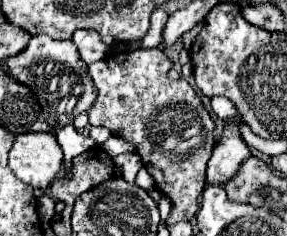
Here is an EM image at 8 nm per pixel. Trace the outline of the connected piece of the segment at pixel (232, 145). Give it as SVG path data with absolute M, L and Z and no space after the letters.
M225 124L223 138L213 150L207 166L207 184L225 186L239 170L239 166L251 156L249 146L243 142L237 124Z

